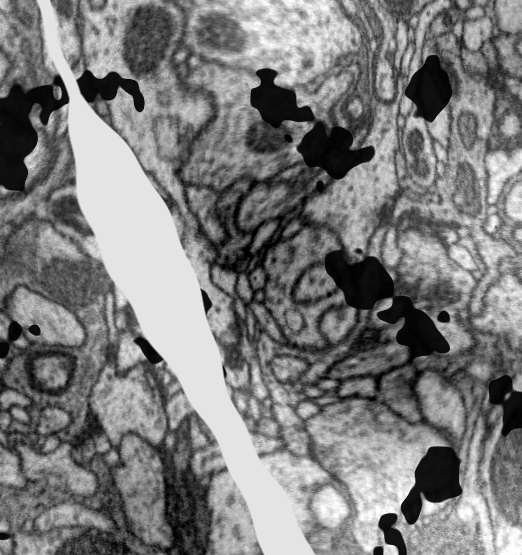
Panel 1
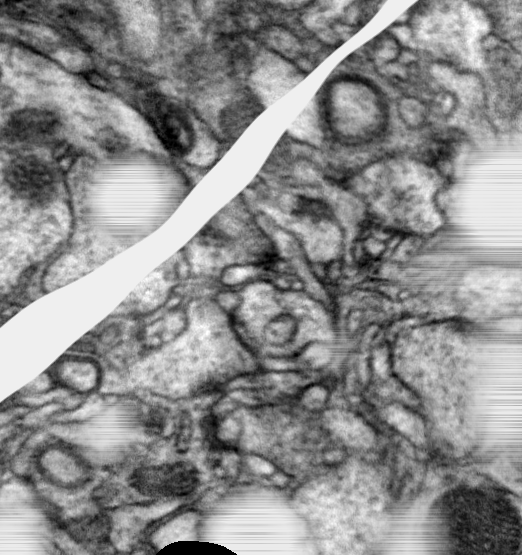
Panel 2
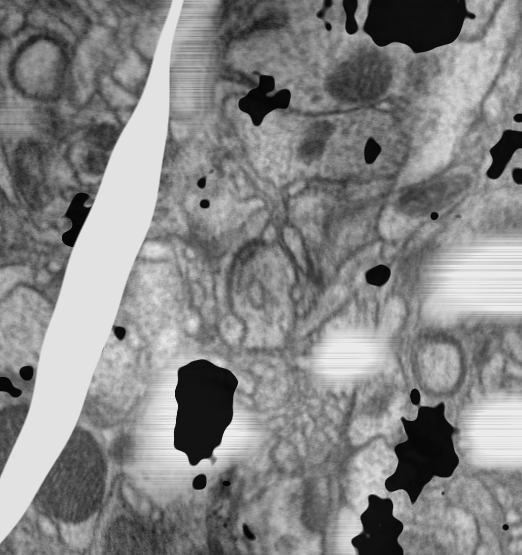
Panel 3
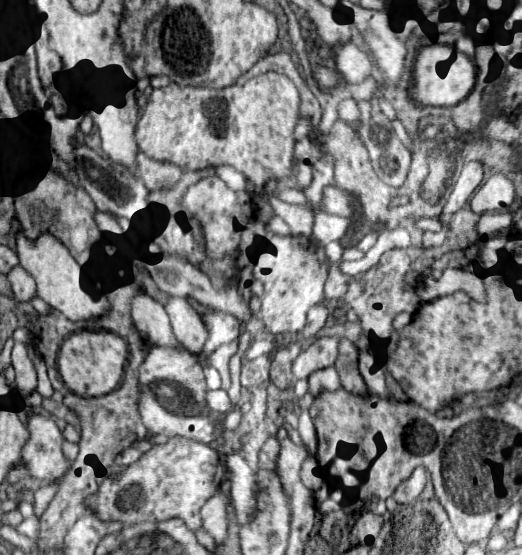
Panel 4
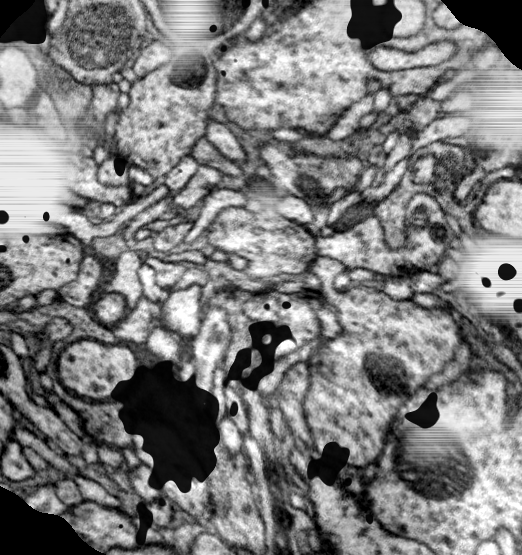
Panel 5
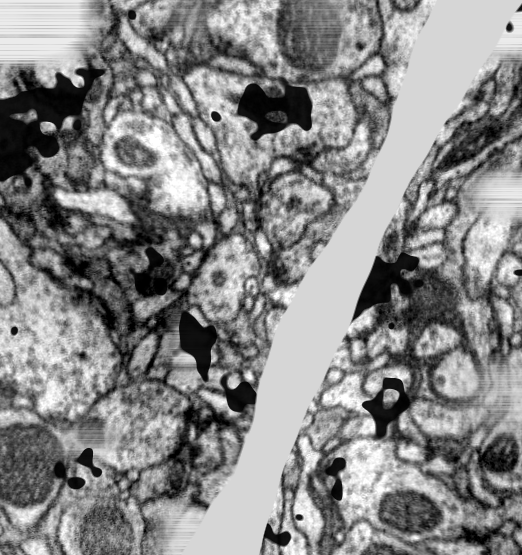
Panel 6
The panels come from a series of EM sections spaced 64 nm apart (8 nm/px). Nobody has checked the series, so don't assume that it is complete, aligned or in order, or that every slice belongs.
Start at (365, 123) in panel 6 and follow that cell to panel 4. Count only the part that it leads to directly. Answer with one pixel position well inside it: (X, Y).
(159, 175)

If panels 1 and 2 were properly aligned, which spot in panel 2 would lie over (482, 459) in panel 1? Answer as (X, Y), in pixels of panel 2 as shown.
(463, 480)

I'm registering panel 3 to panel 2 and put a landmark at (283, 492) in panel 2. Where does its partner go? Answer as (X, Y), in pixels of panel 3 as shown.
(31, 280)

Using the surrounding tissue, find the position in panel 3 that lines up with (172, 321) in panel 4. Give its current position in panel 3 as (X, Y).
(374, 318)

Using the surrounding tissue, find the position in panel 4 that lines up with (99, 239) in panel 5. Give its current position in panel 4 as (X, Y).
(234, 440)

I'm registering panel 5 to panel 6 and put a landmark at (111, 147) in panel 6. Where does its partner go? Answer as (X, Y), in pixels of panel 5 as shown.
(428, 213)

